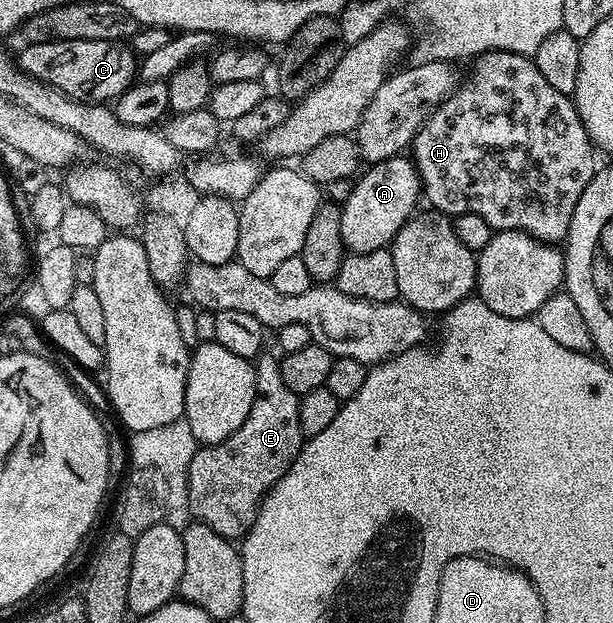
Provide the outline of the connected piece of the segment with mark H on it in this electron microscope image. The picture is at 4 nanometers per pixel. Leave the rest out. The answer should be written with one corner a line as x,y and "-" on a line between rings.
486,51
475,56
470,66
471,76
432,112
409,146
426,202
428,199
434,210
452,217
477,213
489,221
492,232
523,231
543,243
562,244
573,221
573,209
597,170
597,151
585,133
574,98
557,93
541,77
534,58
525,55

